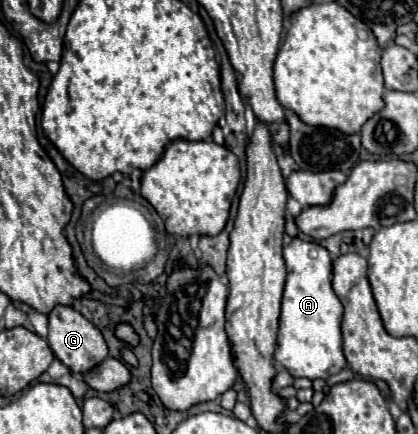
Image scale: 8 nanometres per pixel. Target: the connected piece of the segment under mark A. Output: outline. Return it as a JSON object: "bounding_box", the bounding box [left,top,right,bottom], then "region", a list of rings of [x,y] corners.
{"bounding_box":[275,237,347,379],"region":[[[295,237],[283,251],[287,281],[281,301],[275,361],[279,361],[293,377],[327,379],[347,365],[341,349],[343,305],[331,289],[331,255],[319,243],[301,241],[299,237]]]}

